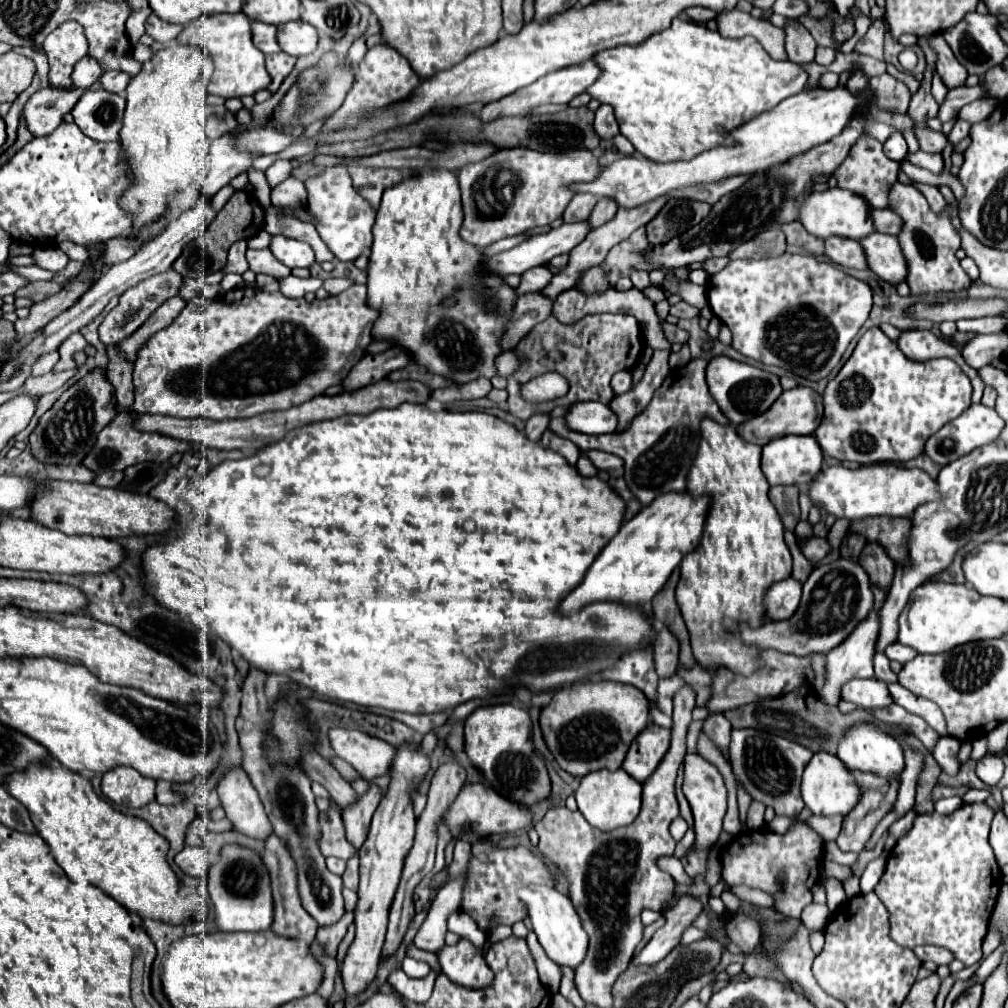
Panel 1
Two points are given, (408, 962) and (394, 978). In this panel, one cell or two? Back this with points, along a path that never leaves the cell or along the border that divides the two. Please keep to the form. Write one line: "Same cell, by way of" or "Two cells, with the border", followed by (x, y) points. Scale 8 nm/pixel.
Two cells, with the border (402, 969), (409, 977), (412, 977), (413, 979), (424, 979), (425, 977), (429, 976), (429, 973), (432, 970)

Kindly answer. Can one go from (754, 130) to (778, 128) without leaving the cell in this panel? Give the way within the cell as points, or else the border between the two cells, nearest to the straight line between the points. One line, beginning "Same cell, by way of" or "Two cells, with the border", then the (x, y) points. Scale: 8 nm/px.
Same cell, by way of (765, 137)

